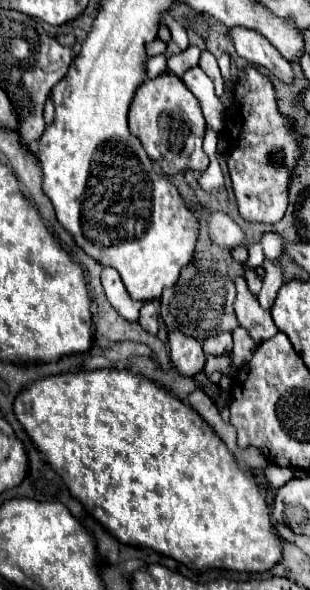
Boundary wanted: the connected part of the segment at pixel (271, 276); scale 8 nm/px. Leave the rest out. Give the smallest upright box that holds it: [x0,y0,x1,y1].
[258,260,282,312]

